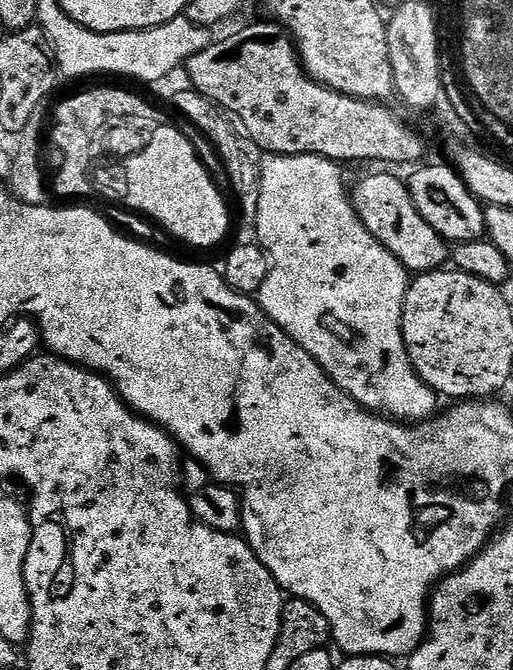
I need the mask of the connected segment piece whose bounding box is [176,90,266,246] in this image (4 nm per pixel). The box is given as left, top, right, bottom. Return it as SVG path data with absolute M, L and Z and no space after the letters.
M187 90L176 96L176 108L182 115L188 116L188 120L216 147L224 168L228 171L228 180L240 199L240 229L234 238L236 244L250 246L258 240L258 198L260 197L260 165L264 163L266 156L254 142L251 131L240 117L230 110L226 110L221 104L215 104L210 98L206 98L200 92Z

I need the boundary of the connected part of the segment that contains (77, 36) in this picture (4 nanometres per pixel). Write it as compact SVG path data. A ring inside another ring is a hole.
M187 15L176 16L170 22L153 28L143 28L137 32L60 32L60 16L52 16L52 43L56 49L56 63L61 73L68 76L92 76L95 72L113 72L116 76L133 76L144 84L164 80L171 72L187 65L194 54L202 54L213 44L213 29L203 24L190 22Z

